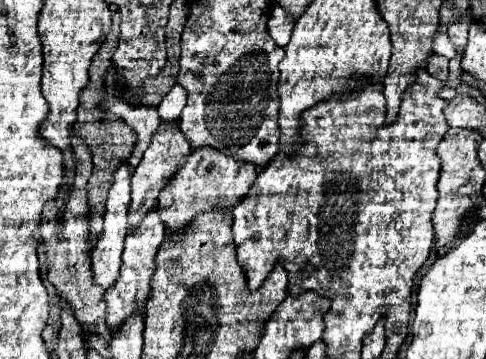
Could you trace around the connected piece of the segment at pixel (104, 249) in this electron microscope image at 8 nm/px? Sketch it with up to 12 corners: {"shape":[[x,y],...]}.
{"shape":[[130,163],[114,171],[92,249],[94,279],[118,277],[128,233]]}

